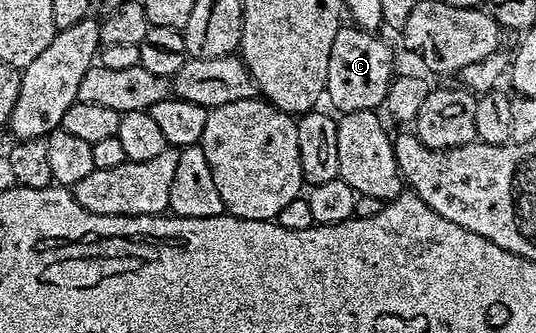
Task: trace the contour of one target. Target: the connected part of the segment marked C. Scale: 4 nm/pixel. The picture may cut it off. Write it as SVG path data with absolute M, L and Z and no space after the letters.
M341 27L338 35L334 35L334 43L330 43L330 67L326 67L326 101L340 115L367 109L379 110L388 100L394 76L391 47L376 37L380 35L375 32L351 28Z

